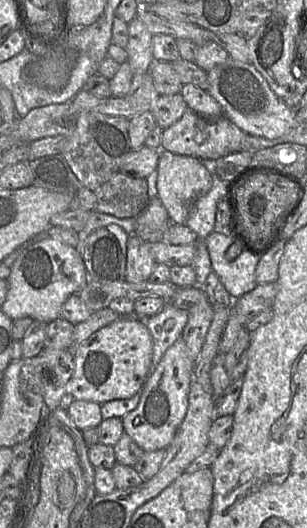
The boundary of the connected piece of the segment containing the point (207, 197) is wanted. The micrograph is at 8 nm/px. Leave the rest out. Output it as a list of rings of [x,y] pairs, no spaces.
[[[213,175],[211,189],[198,198],[190,208],[185,224],[198,235],[199,239],[206,238],[214,231],[217,204],[224,198],[225,191],[226,181]]]

